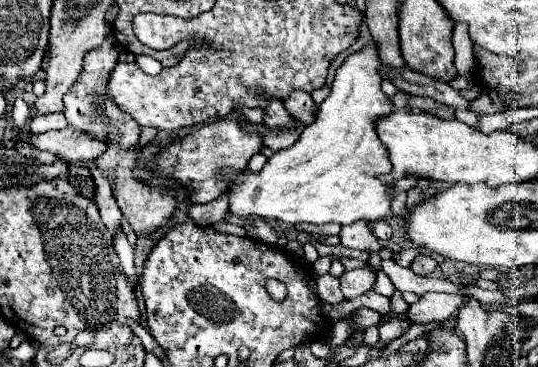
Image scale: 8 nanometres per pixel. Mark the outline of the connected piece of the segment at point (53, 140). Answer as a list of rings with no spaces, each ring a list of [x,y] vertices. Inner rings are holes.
[[[65,127],[61,131],[47,131],[33,135],[33,145],[43,151],[51,151],[61,159],[93,161],[107,151],[107,143],[87,135],[87,131],[75,131],[75,127]]]

